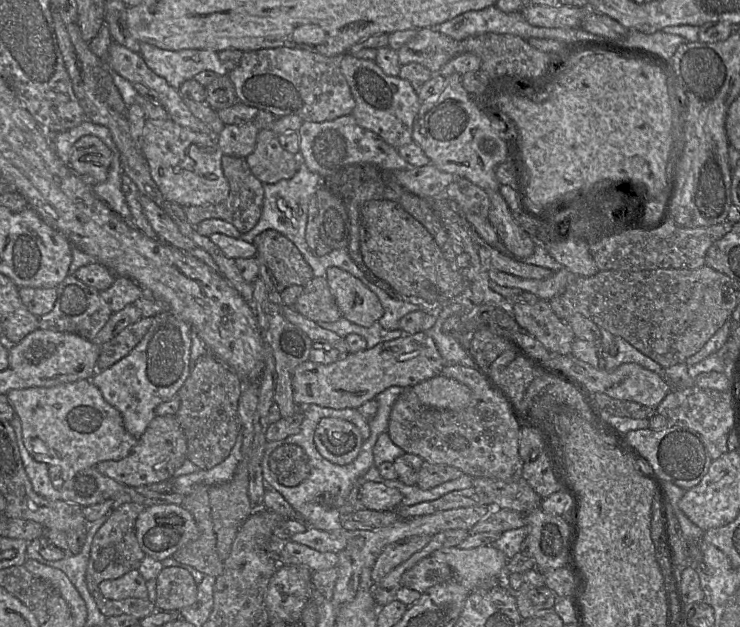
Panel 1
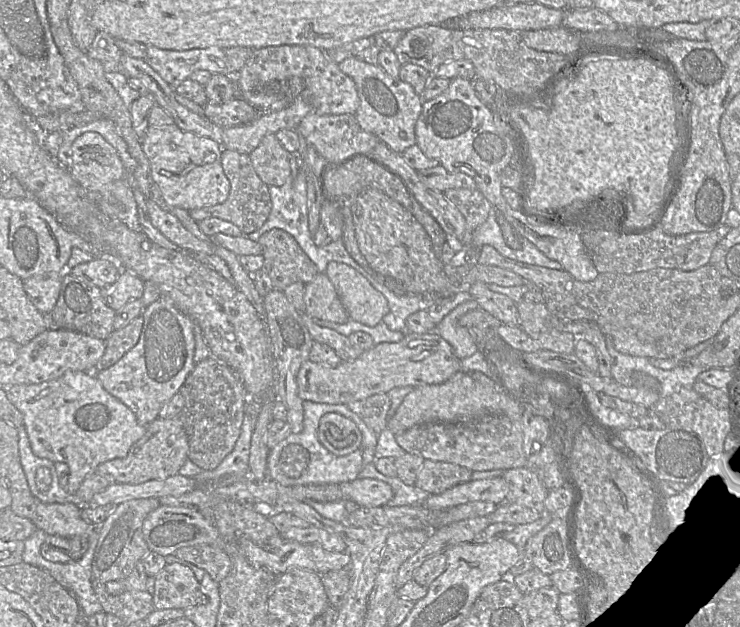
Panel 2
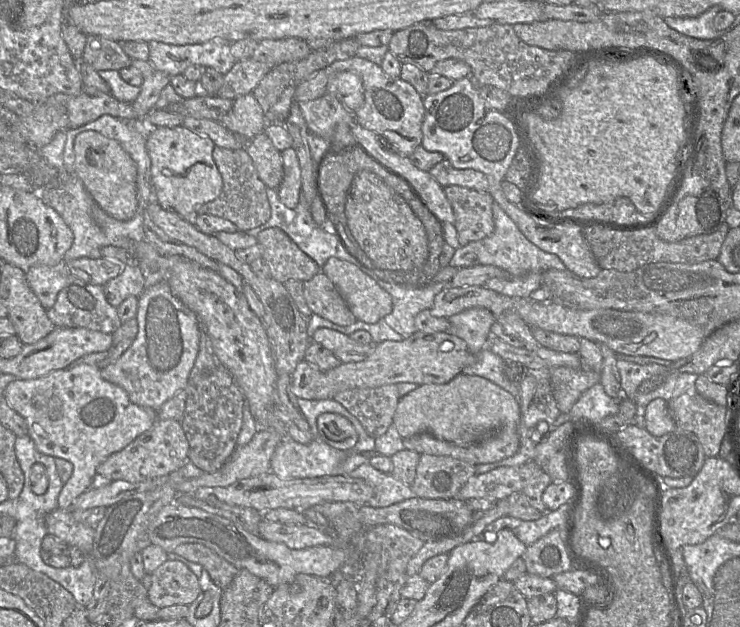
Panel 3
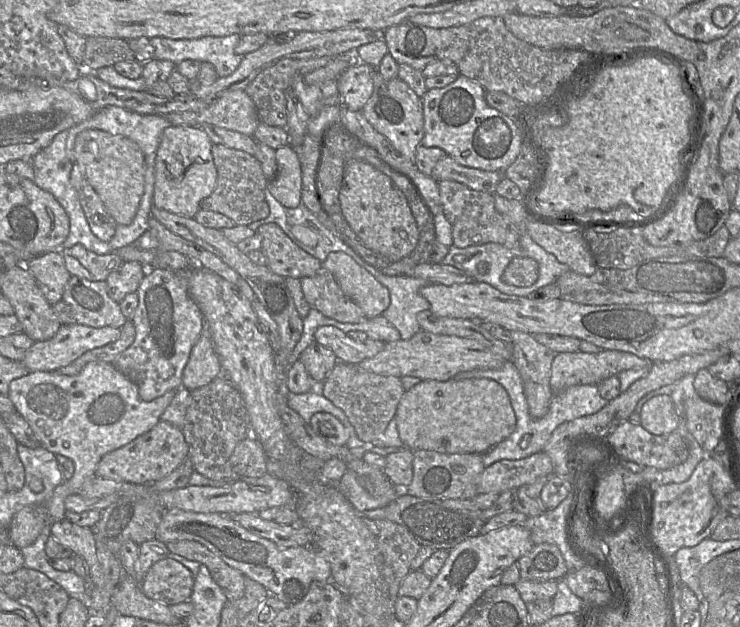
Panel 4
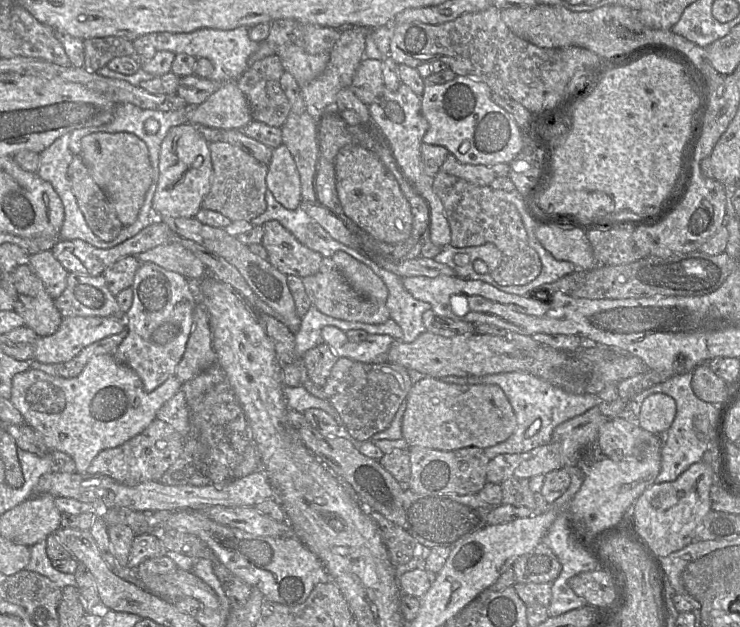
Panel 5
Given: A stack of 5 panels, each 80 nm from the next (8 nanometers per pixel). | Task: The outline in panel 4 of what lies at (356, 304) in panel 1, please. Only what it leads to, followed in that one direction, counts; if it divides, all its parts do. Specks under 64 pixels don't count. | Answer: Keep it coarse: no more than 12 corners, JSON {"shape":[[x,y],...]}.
{"shape":[[344,252],[323,262],[369,319],[390,304],[388,289]]}

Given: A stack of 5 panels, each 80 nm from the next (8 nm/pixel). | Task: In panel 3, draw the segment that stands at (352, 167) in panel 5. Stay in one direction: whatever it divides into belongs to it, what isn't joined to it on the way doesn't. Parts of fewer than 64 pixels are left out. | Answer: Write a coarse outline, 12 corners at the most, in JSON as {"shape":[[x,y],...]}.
{"shape":[[355,175],[348,227],[376,267],[420,270],[425,228],[380,177]]}

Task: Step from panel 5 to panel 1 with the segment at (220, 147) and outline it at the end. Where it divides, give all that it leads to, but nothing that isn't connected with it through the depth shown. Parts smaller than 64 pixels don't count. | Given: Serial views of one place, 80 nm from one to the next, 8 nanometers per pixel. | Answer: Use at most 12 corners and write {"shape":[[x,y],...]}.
{"shape":[[223,155],[230,185],[218,204],[184,207],[196,227],[221,219],[241,233],[260,220],[264,184],[246,158]]}

